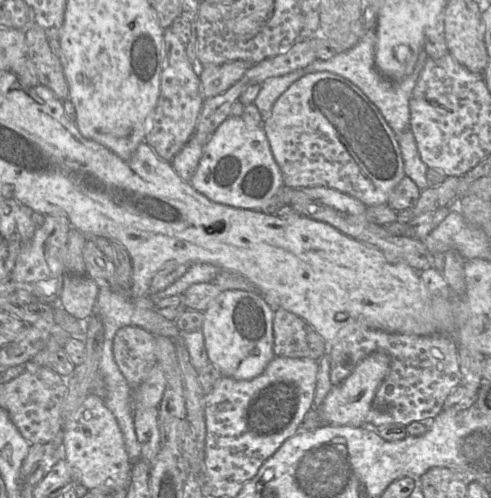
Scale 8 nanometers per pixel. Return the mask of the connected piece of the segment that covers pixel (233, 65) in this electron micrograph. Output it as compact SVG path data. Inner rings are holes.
M233 61L221 65L206 65L200 69L201 93L204 99L213 98L239 81L253 65L246 61Z

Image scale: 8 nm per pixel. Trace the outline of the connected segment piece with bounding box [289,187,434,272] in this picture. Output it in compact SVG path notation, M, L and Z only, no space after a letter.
M327 187L298 188L291 192L289 206L311 220L327 223L351 238L376 247L391 263L404 262L418 272L433 267L433 254L421 239L390 234L384 226L368 220L367 206L347 194Z

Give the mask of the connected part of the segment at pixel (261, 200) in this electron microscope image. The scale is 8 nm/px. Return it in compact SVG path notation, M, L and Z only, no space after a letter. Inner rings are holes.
M234 116L222 122L204 144L190 184L215 203L253 211L266 209L284 186L281 170L273 157L263 126L249 128L242 117Z

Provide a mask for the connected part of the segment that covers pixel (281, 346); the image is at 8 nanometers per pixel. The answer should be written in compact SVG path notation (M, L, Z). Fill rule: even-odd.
M273 309L275 356L319 361L329 344L302 318L284 309Z

